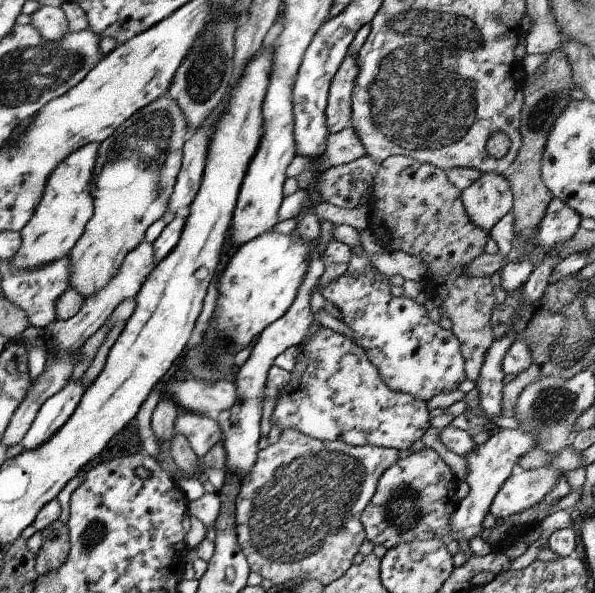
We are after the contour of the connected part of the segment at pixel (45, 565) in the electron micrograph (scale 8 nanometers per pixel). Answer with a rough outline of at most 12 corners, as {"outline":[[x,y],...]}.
{"outline":[[56,519],[41,529],[44,543],[35,557],[38,575],[68,557],[67,524]]}

